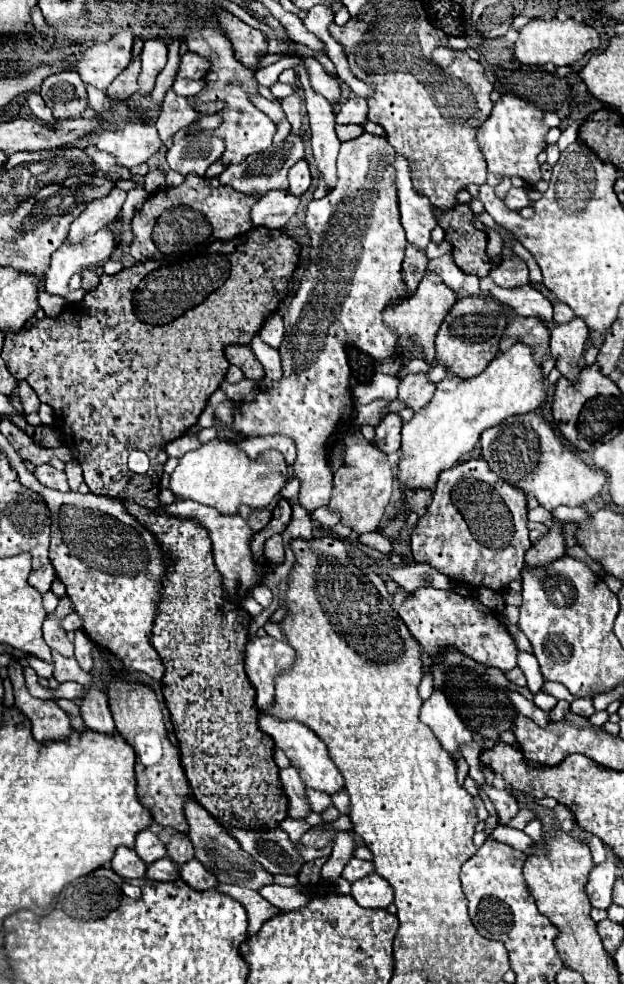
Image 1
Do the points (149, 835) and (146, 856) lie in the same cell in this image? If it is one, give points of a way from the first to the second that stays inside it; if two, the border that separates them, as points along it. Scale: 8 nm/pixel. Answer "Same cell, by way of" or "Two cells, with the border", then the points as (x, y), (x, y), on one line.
Same cell, by way of (143, 851)

